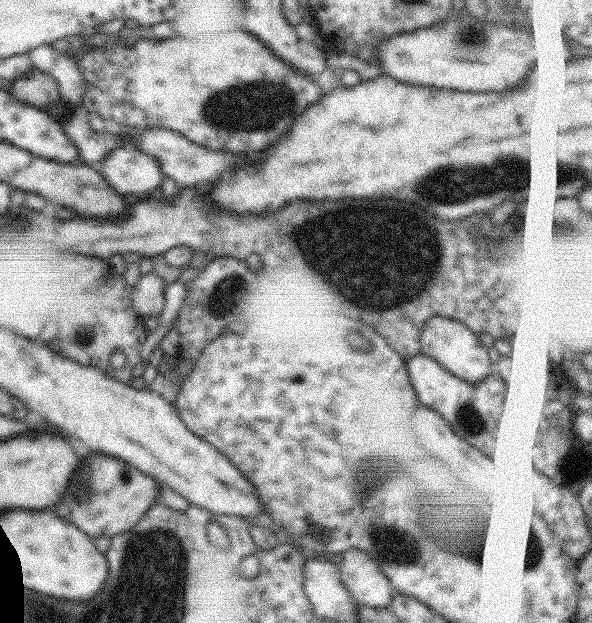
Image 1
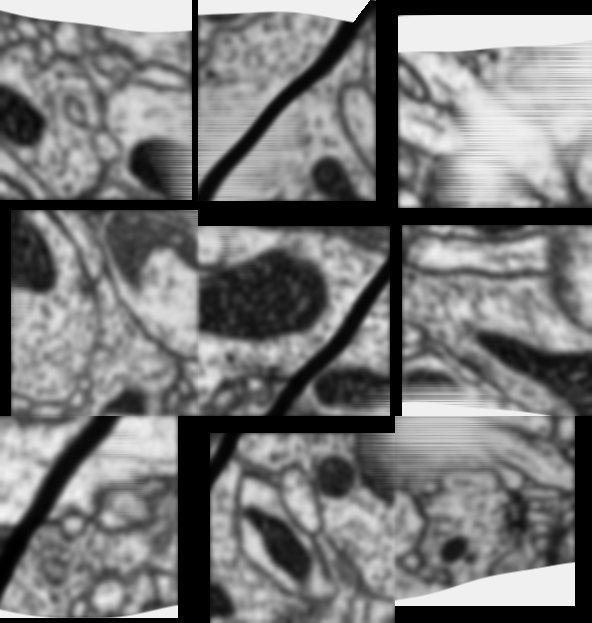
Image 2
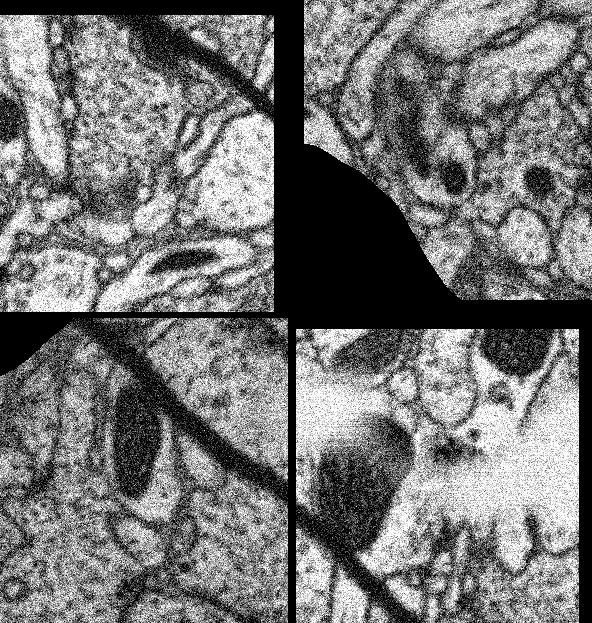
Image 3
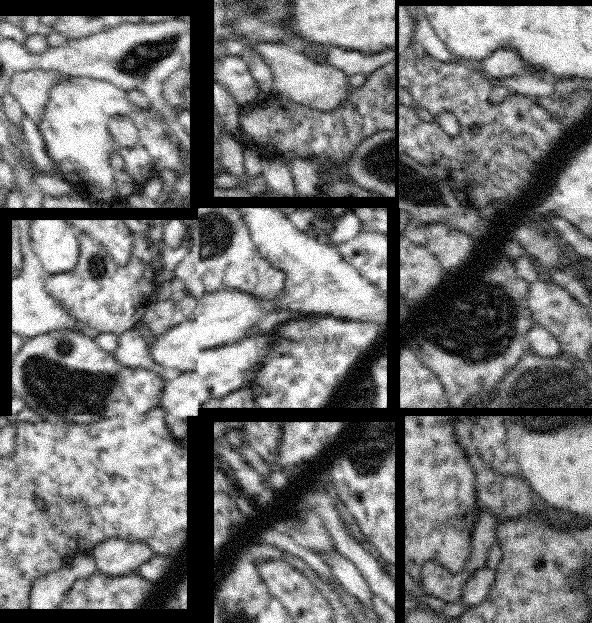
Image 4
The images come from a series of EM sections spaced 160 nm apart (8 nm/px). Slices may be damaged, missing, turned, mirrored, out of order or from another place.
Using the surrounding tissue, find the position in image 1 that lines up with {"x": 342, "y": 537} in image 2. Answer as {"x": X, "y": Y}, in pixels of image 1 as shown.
{"x": 410, "y": 603}

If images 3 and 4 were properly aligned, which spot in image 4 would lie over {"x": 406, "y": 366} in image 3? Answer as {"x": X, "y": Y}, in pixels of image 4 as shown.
{"x": 554, "y": 363}

